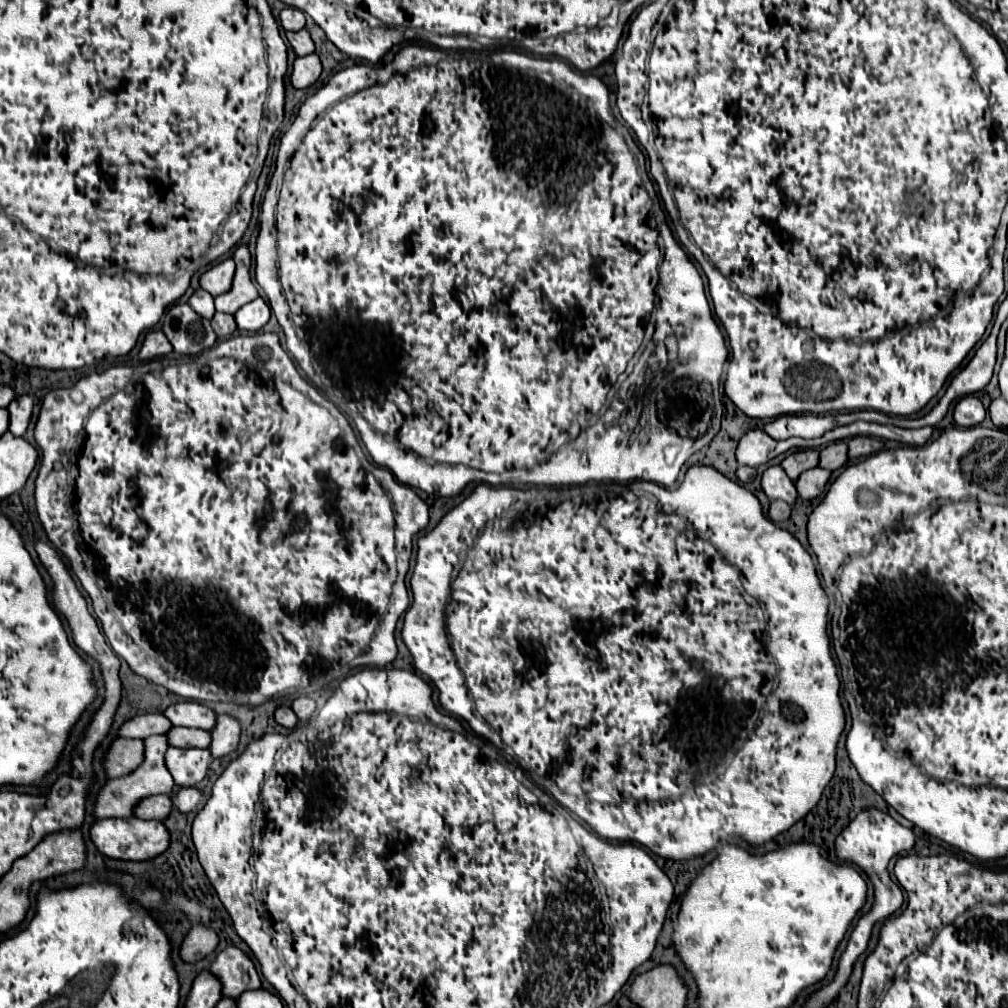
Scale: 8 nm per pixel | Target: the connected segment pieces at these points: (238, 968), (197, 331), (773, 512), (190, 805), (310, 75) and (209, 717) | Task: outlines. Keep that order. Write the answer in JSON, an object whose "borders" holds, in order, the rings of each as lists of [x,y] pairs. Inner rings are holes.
{"borders":[[[[236,946],[222,950],[210,968],[222,980],[224,996],[240,996],[246,990],[260,988],[260,976],[254,962]]],[[[174,304],[162,318],[162,330],[170,338],[174,352],[196,356],[216,344],[216,332],[208,318],[196,314],[190,304]]],[[[774,500],[774,502],[770,504],[768,514],[770,514],[770,518],[772,518],[774,522],[784,522],[784,520],[790,518],[790,510],[792,510],[792,508],[790,508],[786,502],[782,502],[782,500]]],[[[184,786],[178,790],[178,808],[182,812],[192,812],[202,798],[202,792],[196,786]]],[[[318,54],[296,58],[290,82],[294,88],[308,88],[318,80],[320,72],[322,72],[322,62],[320,62]]],[[[180,702],[166,708],[166,718],[174,726],[188,726],[188,728],[202,728],[210,730],[216,726],[216,712],[198,702]]]]}

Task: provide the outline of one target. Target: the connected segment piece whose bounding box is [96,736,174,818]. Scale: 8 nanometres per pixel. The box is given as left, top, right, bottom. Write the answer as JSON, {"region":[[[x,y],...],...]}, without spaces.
{"region":[[[166,736],[146,738],[146,756],[144,756],[142,766],[136,768],[130,776],[108,780],[108,784],[98,794],[96,816],[98,818],[128,818],[128,816],[134,816],[134,808],[138,806],[140,800],[154,796],[154,794],[170,794],[174,788],[174,778],[170,776],[166,762],[164,762],[168,748],[170,748],[170,744],[168,744]]]}

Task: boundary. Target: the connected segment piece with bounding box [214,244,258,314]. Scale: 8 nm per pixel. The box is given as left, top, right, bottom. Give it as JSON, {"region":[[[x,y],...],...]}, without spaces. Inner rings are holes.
{"region":[[[246,244],[238,246],[234,252],[234,262],[236,262],[236,276],[234,284],[226,294],[220,294],[214,298],[216,312],[226,312],[226,314],[236,314],[244,304],[252,302],[258,298],[258,290],[250,278],[250,250]]]}

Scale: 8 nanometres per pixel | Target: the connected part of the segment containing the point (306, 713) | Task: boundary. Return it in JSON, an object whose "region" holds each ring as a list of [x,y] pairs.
{"region":[[[296,698],[292,702],[292,710],[296,712],[296,716],[300,720],[308,720],[314,714],[314,710],[316,710],[316,702],[310,700],[310,698]]]}

